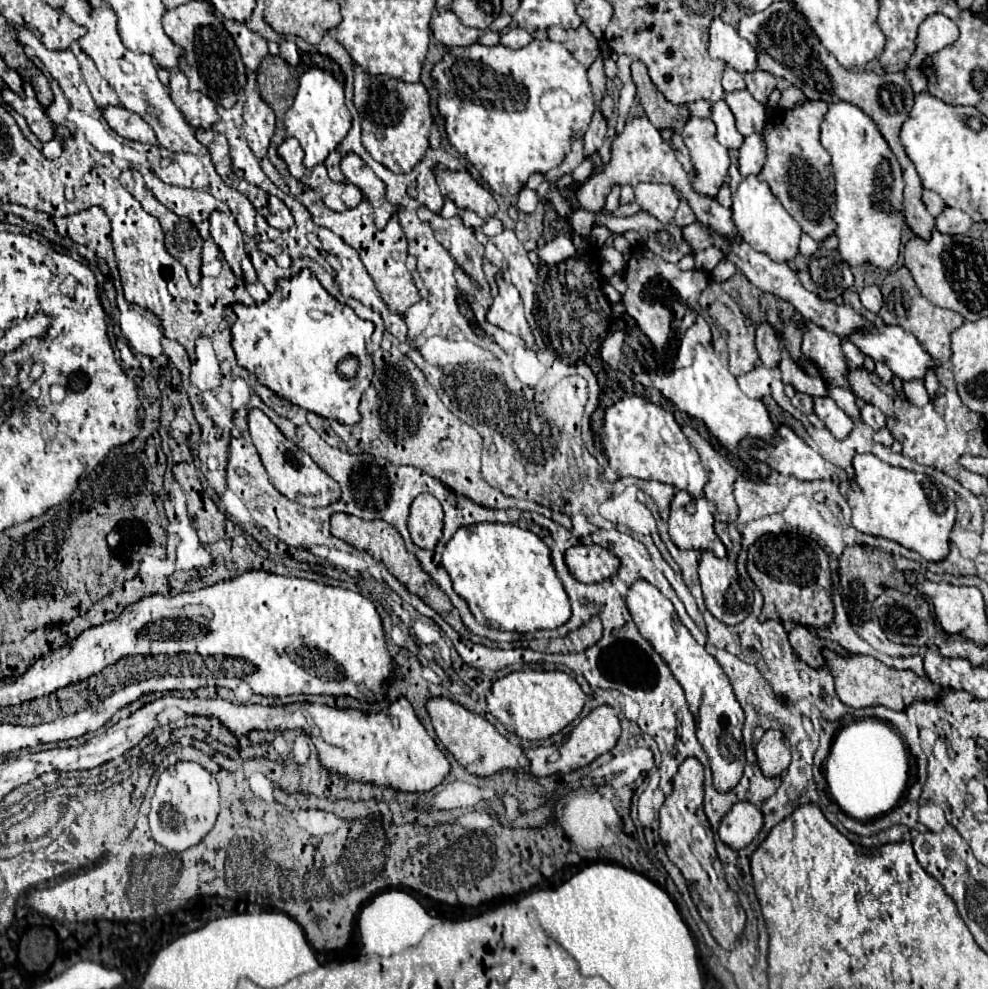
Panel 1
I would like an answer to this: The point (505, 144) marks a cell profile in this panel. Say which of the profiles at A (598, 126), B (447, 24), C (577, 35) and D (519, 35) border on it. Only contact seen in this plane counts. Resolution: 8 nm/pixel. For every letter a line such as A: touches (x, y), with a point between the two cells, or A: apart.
A: touches (590, 123)
B: touches (462, 45)
C: touches (569, 51)
D: touches (517, 47)

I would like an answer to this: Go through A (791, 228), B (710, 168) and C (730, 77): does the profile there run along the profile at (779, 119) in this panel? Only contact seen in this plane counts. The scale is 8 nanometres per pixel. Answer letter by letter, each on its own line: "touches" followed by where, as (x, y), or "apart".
A: touches (780, 202)
B: apart
C: apart

